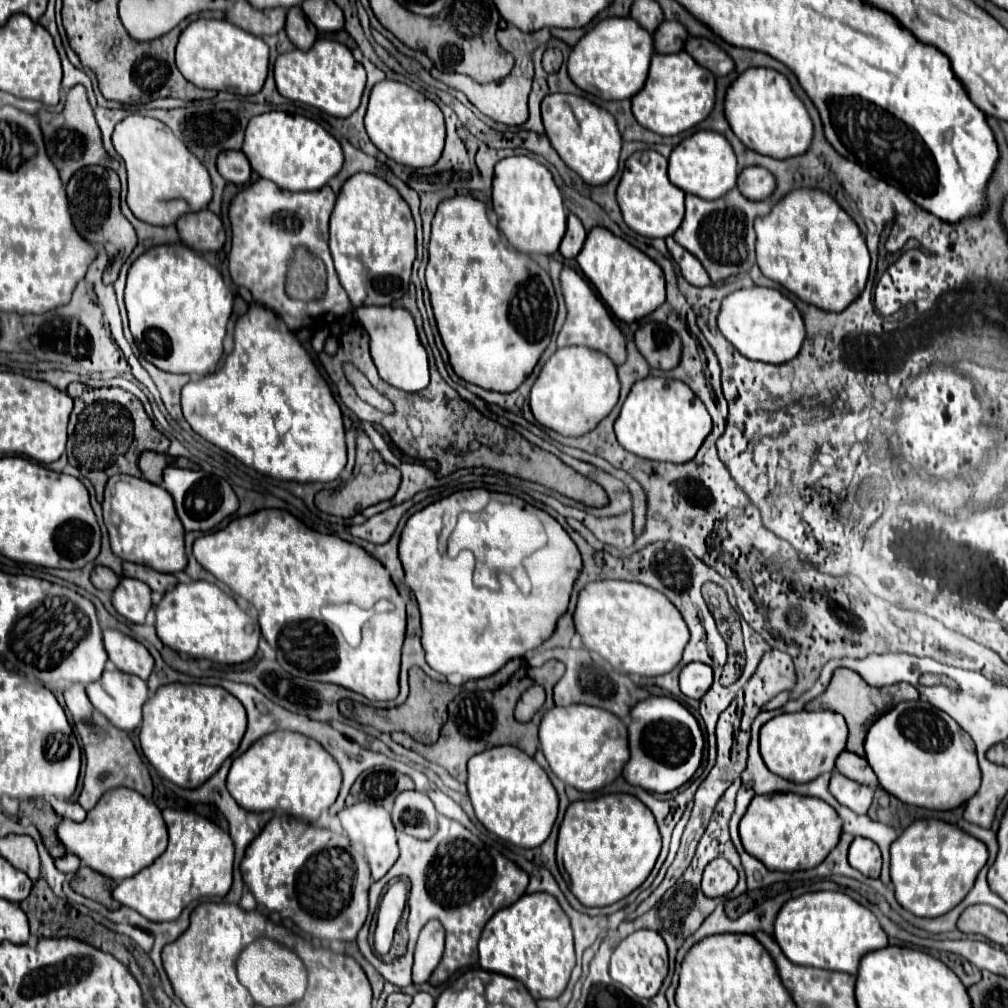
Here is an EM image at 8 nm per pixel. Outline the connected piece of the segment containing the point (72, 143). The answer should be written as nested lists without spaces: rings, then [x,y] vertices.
[[[75,85],[73,89],[69,89],[65,107],[61,113],[53,113],[47,109],[41,109],[39,113],[41,115],[37,115],[37,121],[39,121],[39,127],[43,131],[47,155],[53,161],[53,165],[57,167],[63,183],[67,183],[73,177],[73,173],[79,171],[81,167],[109,163],[109,155],[105,153],[105,149],[101,145],[101,133],[99,133],[99,127],[95,123],[93,109],[87,101],[87,93],[85,93],[83,85]]]

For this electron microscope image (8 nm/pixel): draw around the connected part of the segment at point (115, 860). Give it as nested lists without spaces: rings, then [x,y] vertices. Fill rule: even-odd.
[[[113,789],[105,793],[87,813],[85,821],[75,823],[63,819],[57,827],[57,835],[71,853],[79,855],[83,865],[115,881],[133,877],[151,865],[167,847],[167,827],[161,811],[133,789]]]

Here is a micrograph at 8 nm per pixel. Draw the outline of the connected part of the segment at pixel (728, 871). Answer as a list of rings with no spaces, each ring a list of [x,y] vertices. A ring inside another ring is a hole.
[[[713,859],[705,867],[701,887],[707,897],[725,897],[735,889],[737,881],[739,881],[739,875],[727,859]]]

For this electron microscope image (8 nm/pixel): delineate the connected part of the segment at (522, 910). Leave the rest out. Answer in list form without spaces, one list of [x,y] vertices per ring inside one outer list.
[[[525,893],[517,903],[497,911],[481,935],[479,965],[485,971],[519,979],[535,999],[557,999],[575,967],[571,923],[557,899],[549,893]]]

